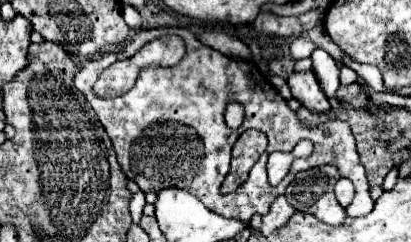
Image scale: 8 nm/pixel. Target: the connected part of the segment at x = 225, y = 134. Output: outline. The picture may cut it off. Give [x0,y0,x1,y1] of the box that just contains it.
[74,28,374,222]

